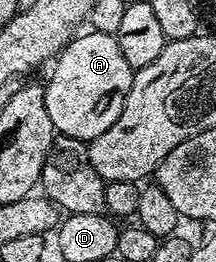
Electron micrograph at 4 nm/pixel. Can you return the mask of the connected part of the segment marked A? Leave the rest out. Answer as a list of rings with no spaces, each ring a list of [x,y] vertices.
[[[84,32],[60,50],[51,66],[52,78],[44,85],[44,94],[46,111],[57,134],[90,142],[122,115],[122,103],[126,103],[134,71],[122,56],[122,47],[118,47],[113,34]]]

